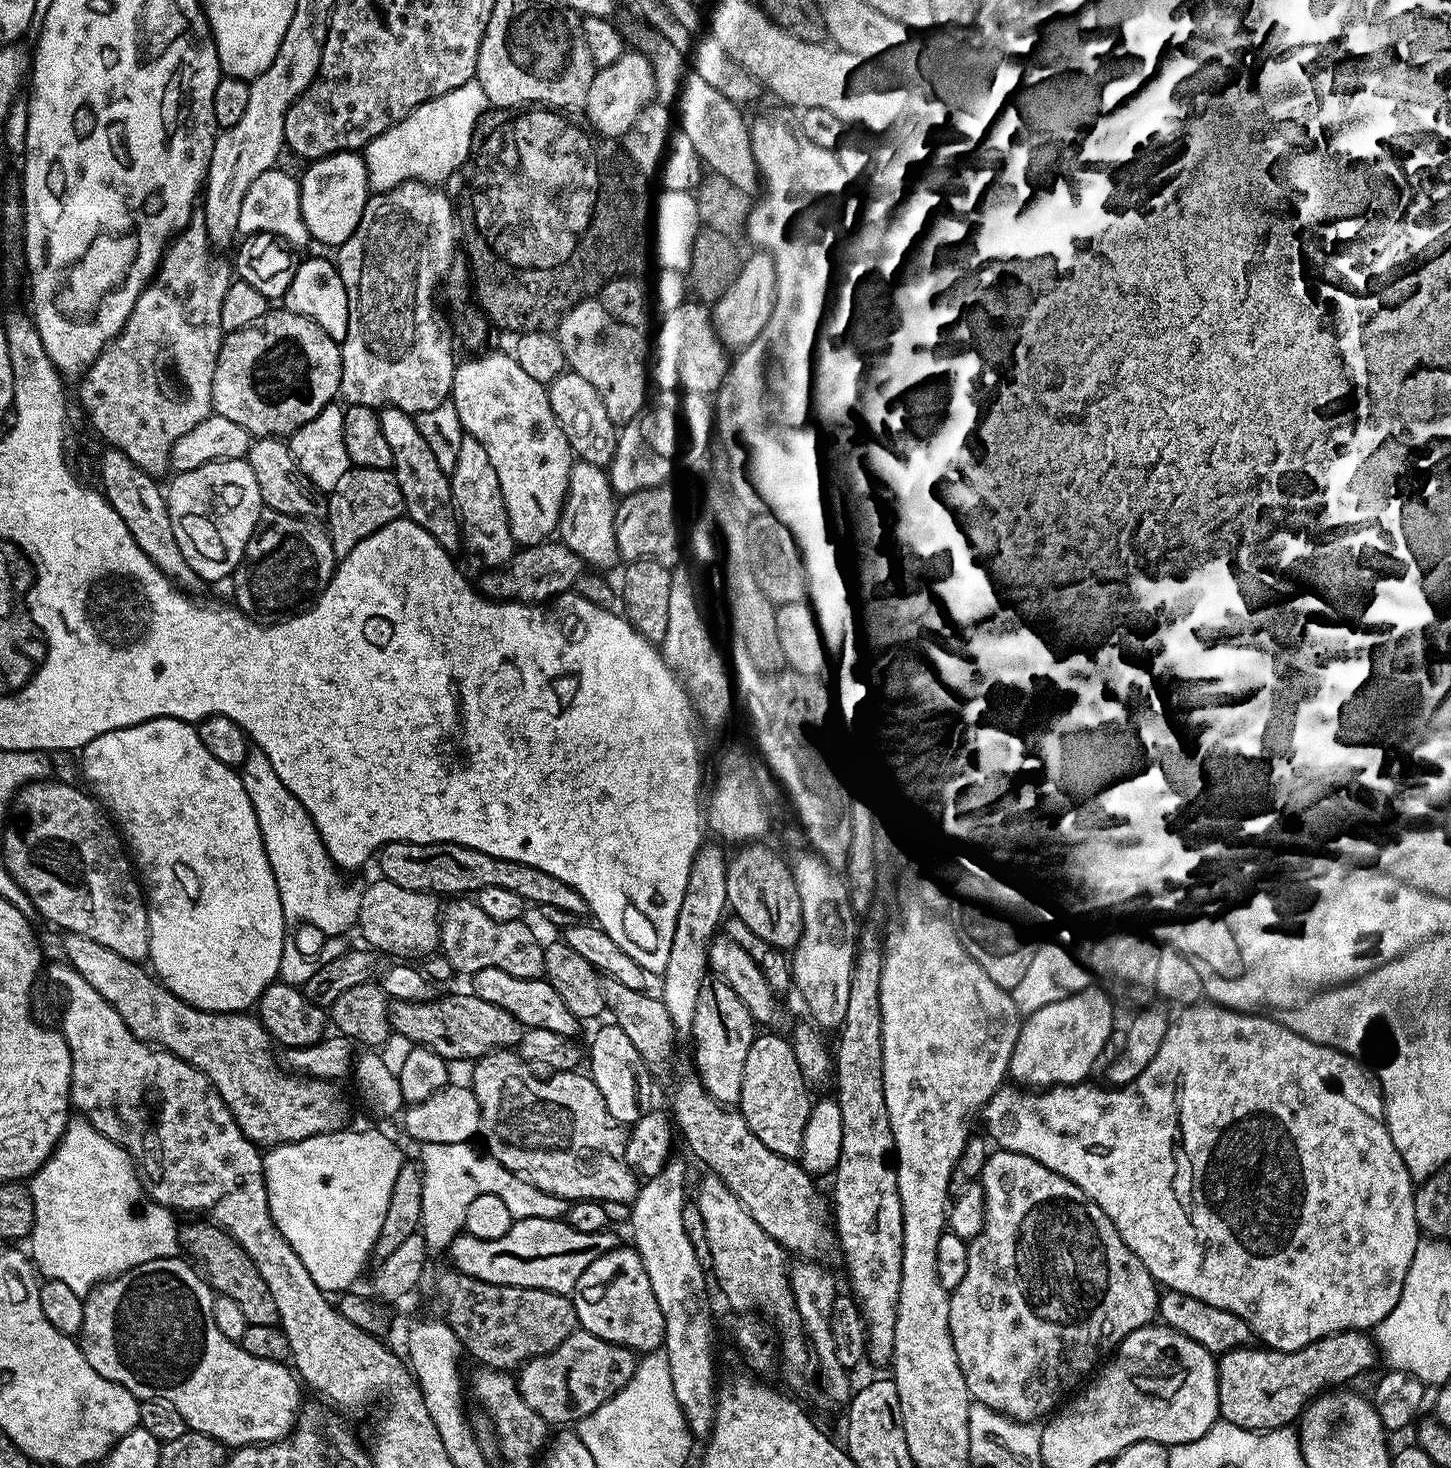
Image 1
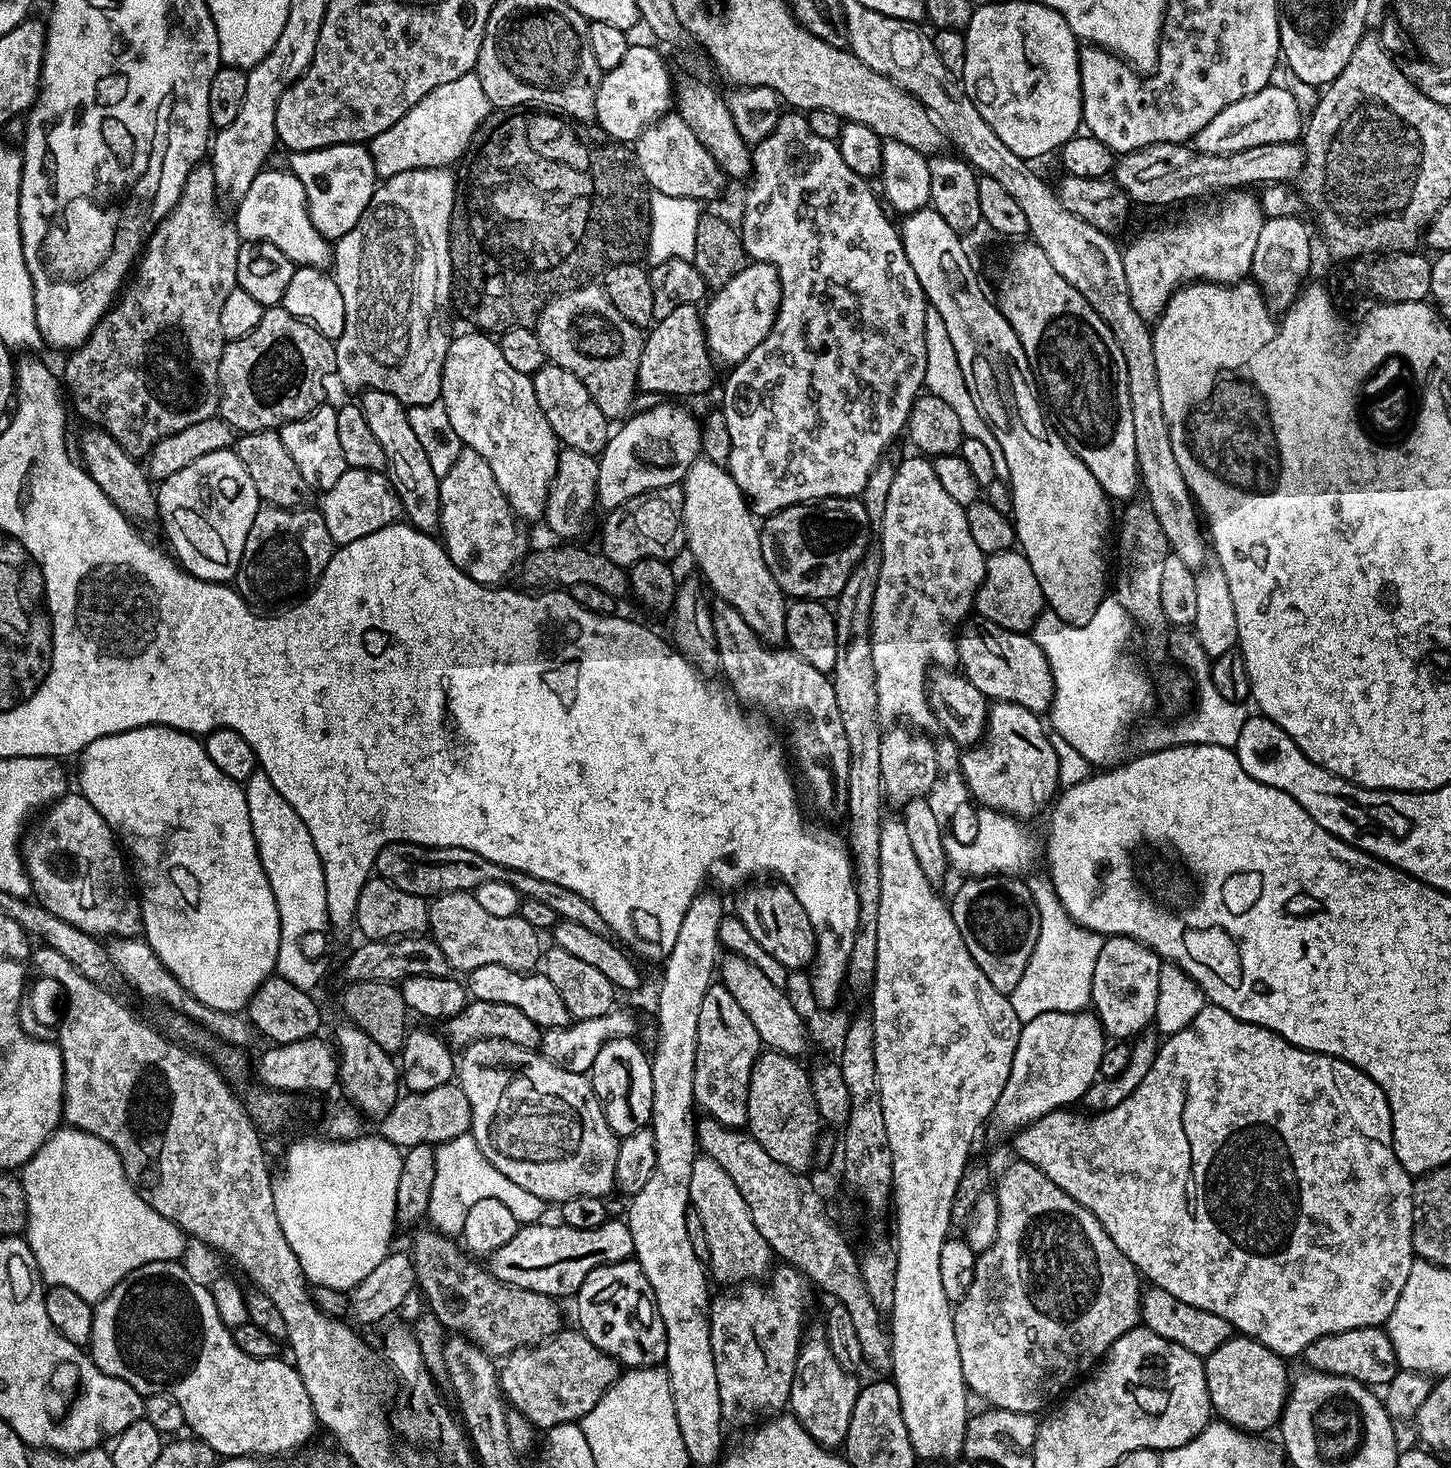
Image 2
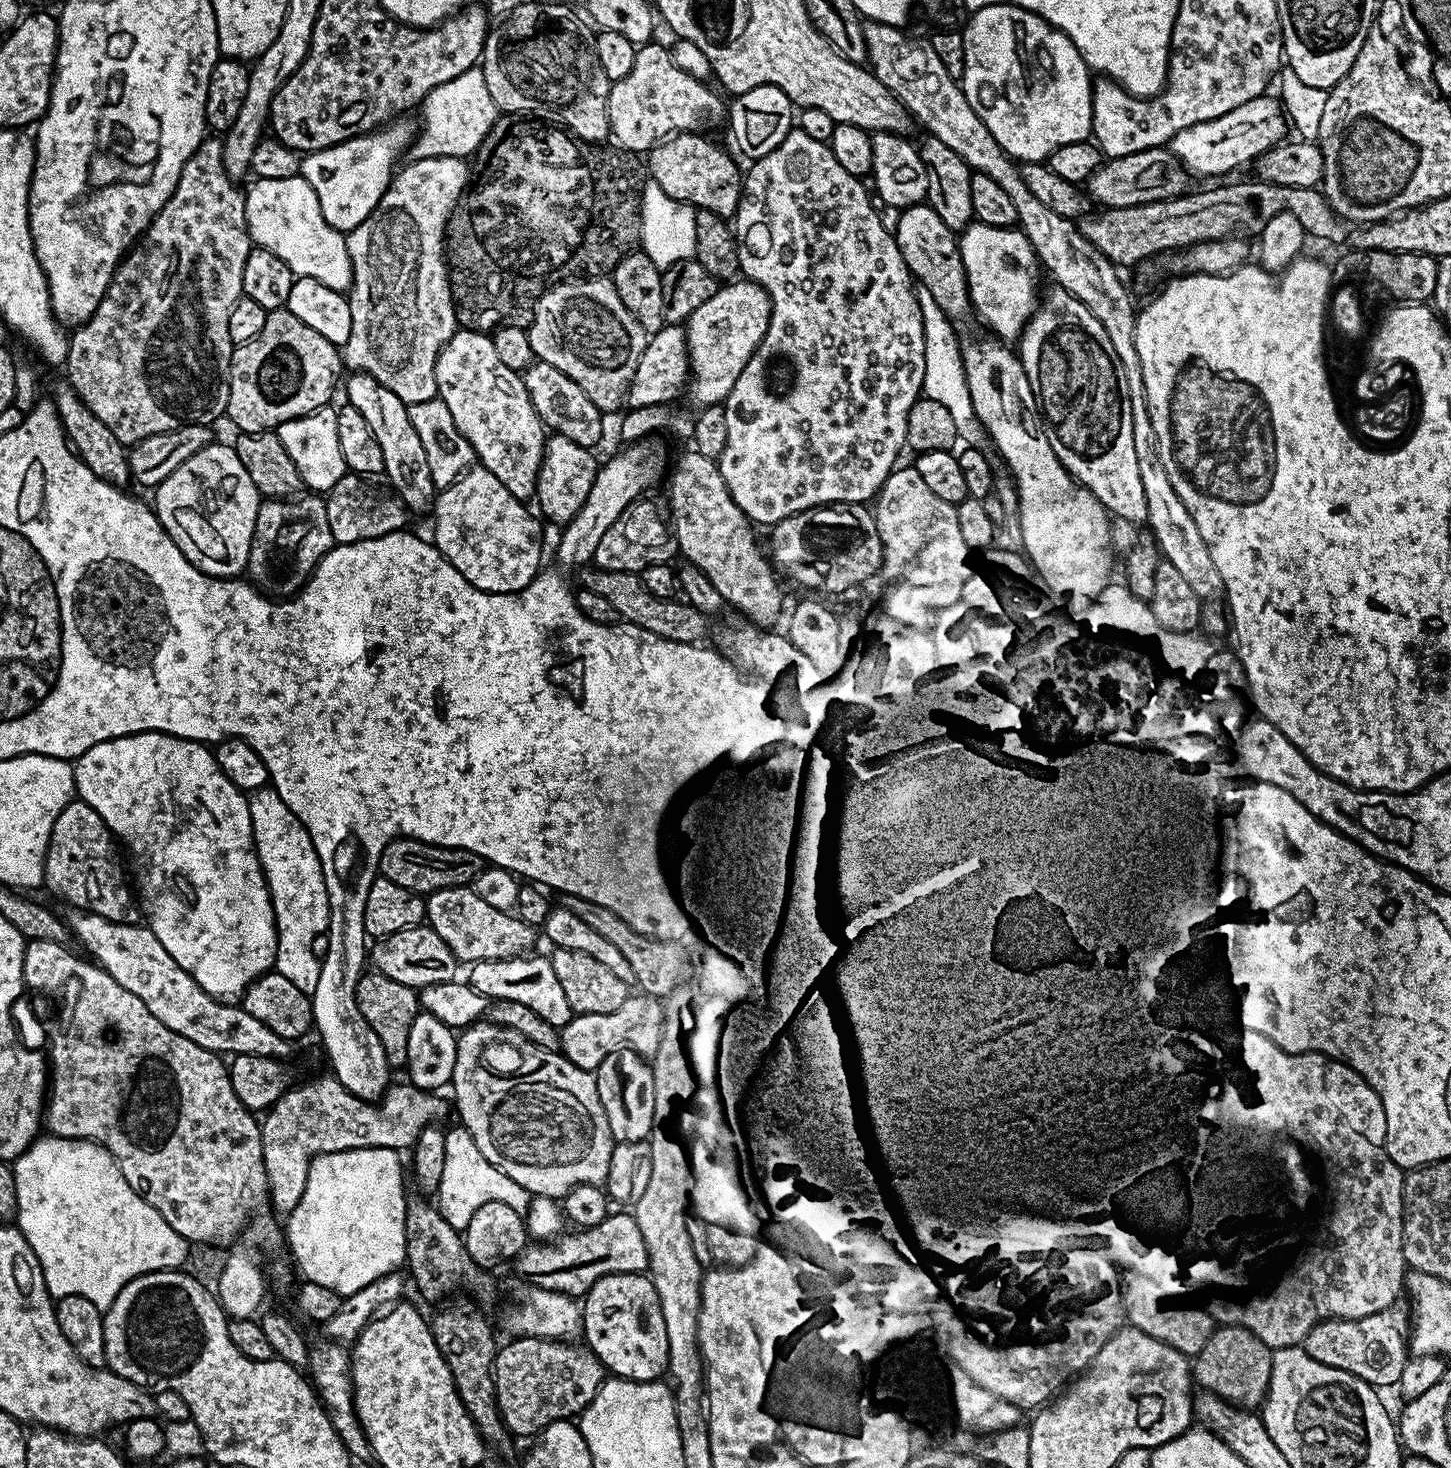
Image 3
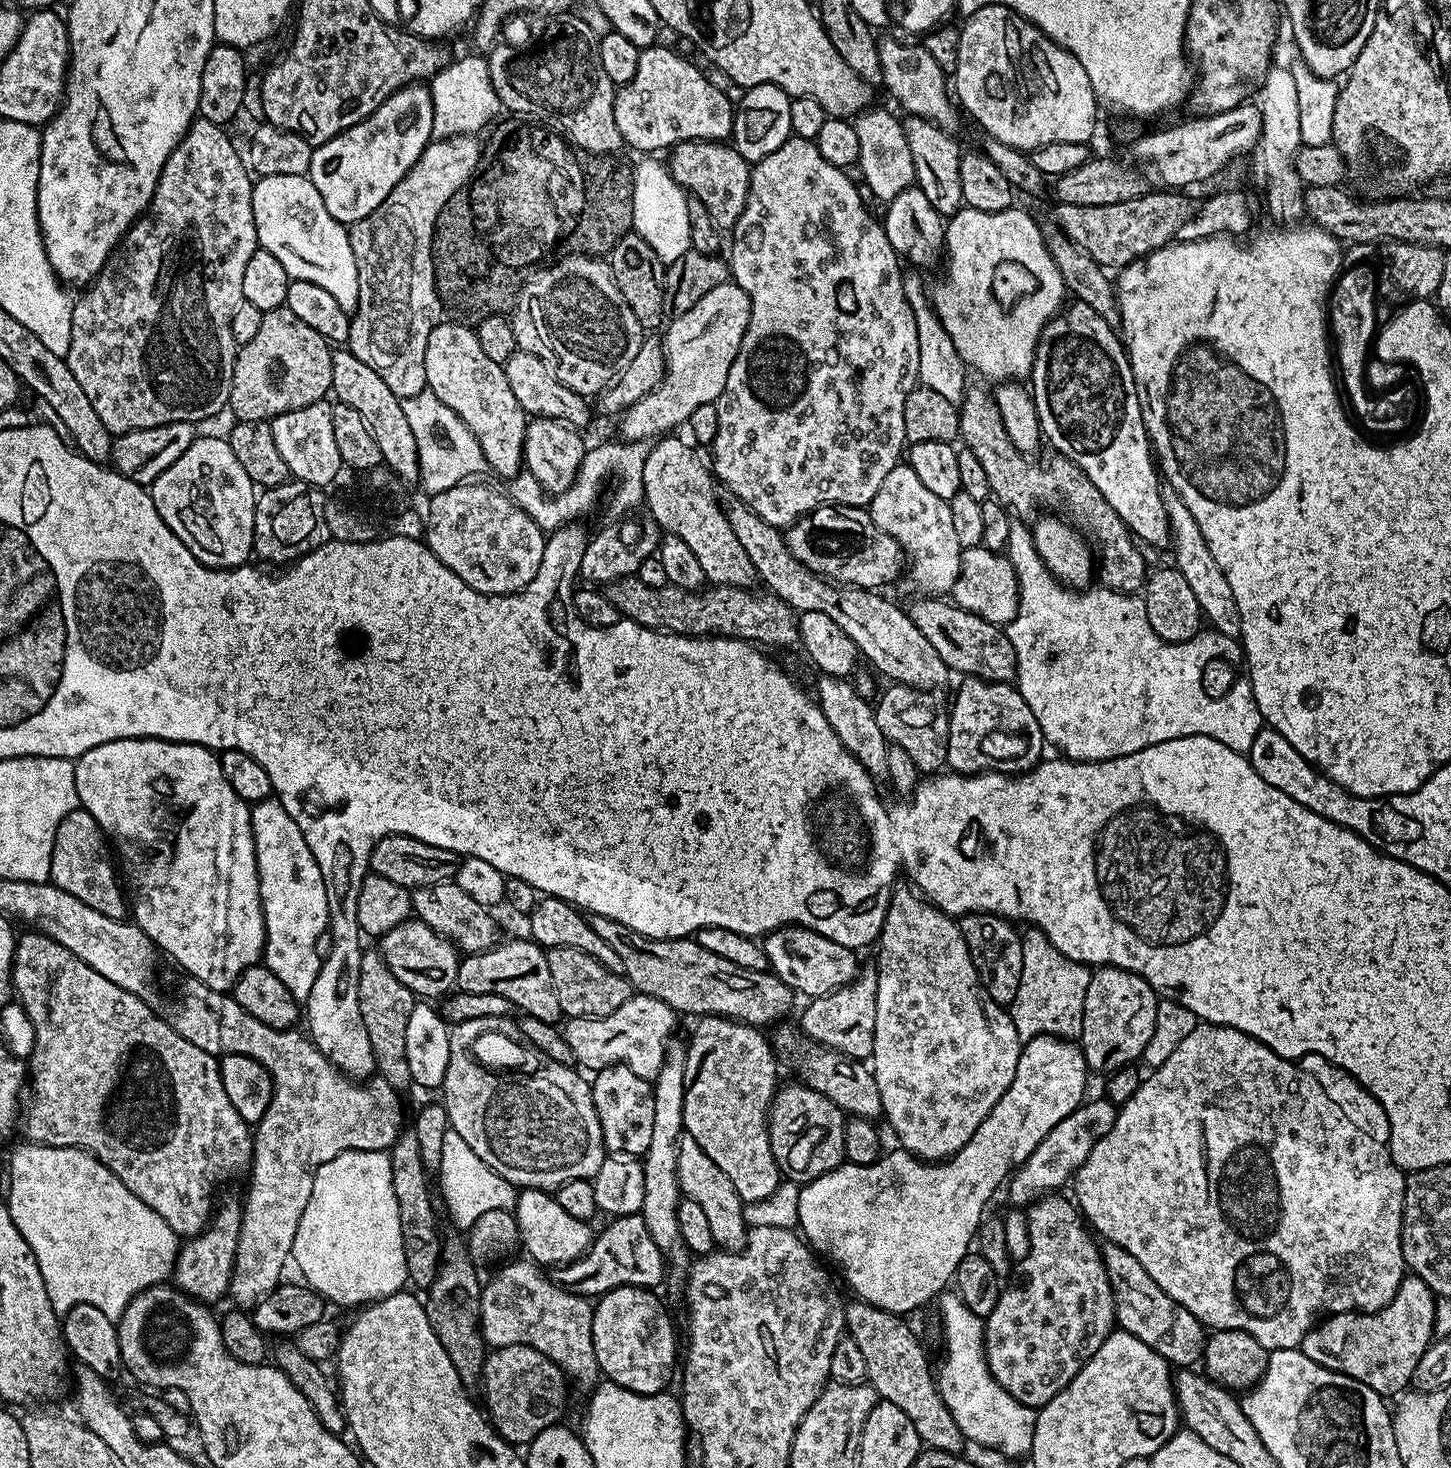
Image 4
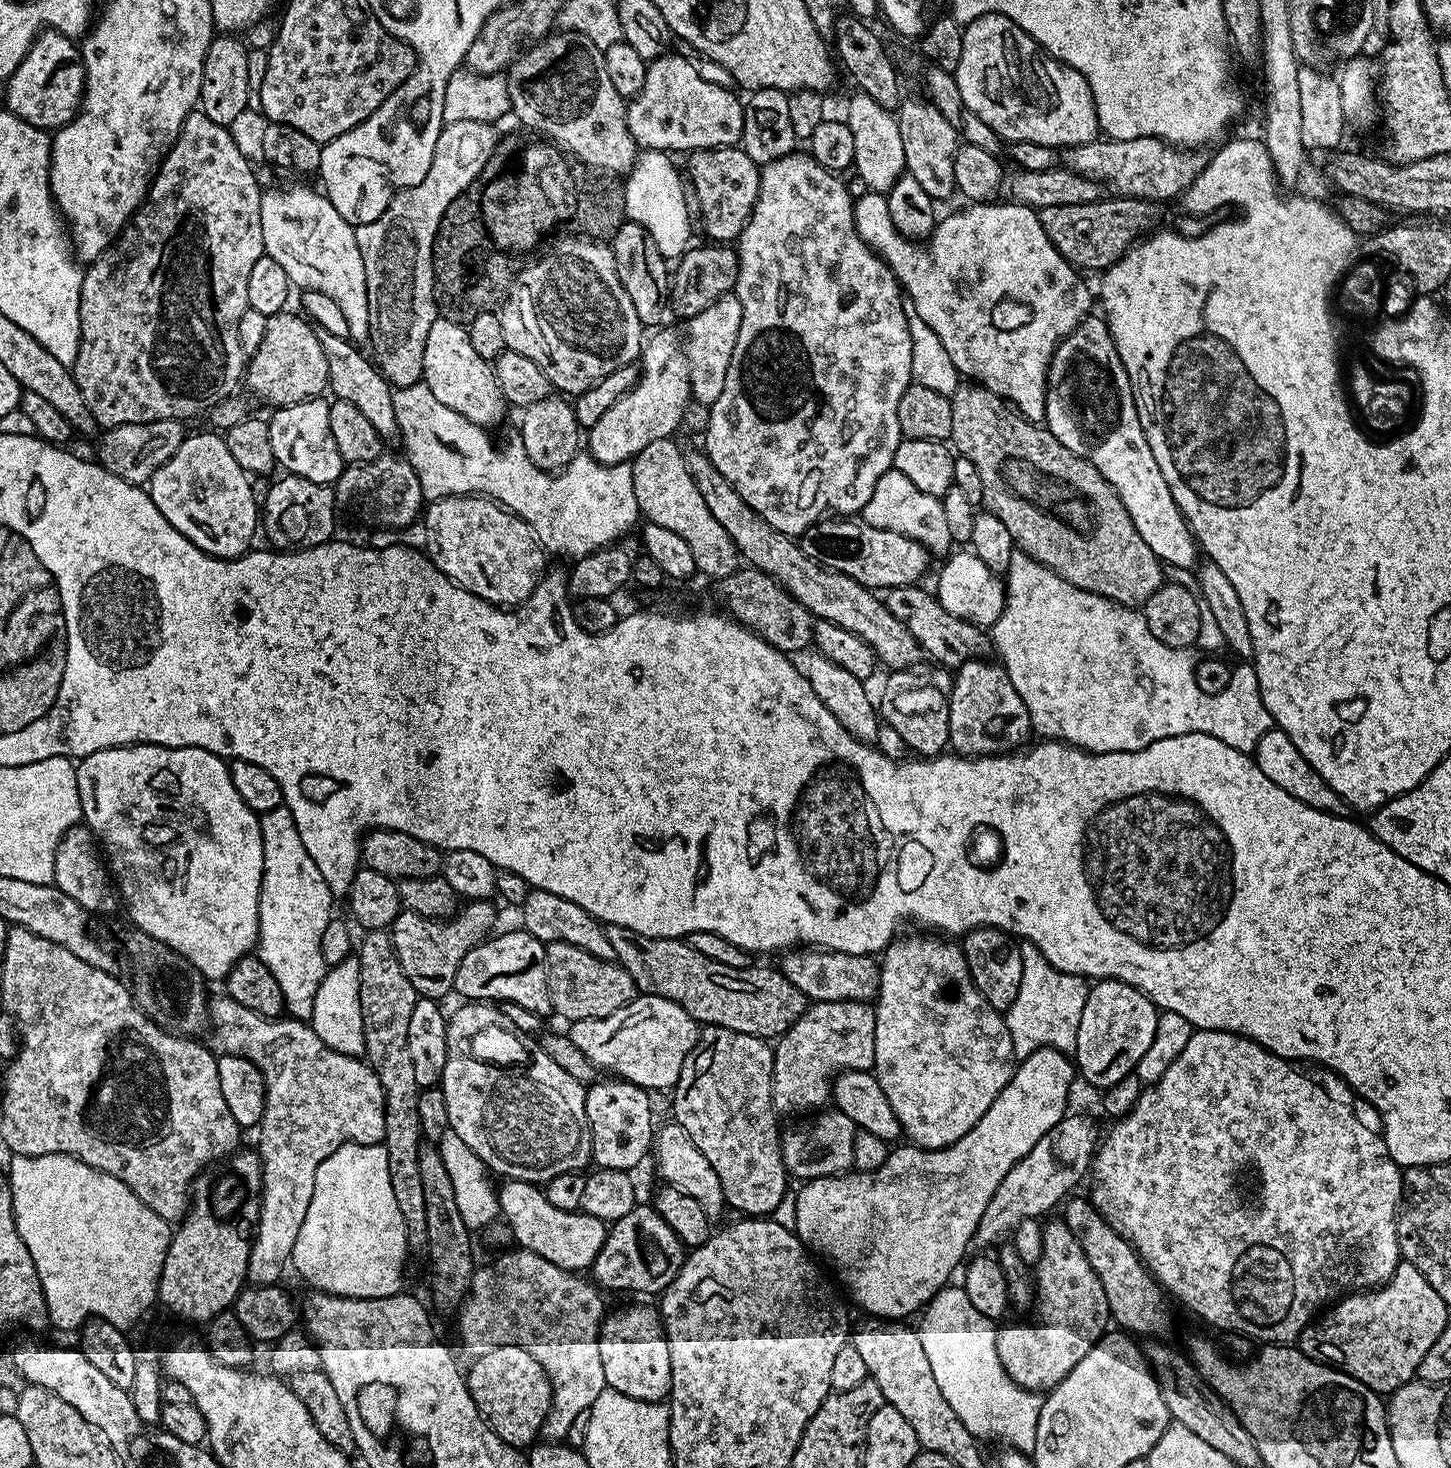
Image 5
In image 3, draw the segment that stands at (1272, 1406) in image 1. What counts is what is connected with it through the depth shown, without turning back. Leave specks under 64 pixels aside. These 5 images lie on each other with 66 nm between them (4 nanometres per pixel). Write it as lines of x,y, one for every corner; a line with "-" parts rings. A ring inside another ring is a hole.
1393,1306
1361,1320
1323,1320
1310,1330
1302,1345
1310,1358
1346,1370
1377,1390
1399,1385
1410,1359
1410,1316
-
1224,1324
1217,1327
1210,1342
1194,1358
1192,1374
1195,1383
1203,1391
1212,1392
1235,1408
1256,1410
1268,1397
1272,1354
1273,1349
1268,1348
1250,1330
1237,1324

